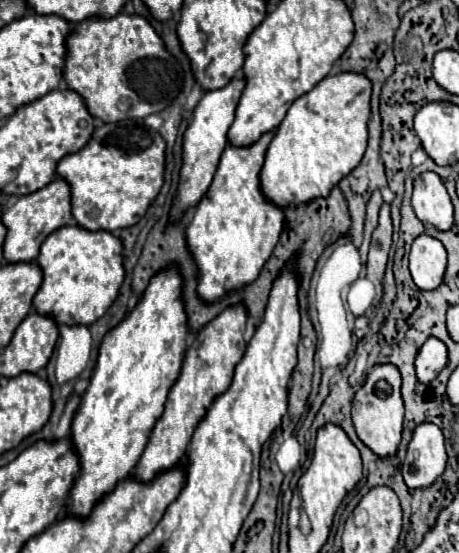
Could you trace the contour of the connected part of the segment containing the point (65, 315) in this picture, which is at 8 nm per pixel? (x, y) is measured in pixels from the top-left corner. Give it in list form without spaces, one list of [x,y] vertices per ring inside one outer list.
[[[63,226],[51,232],[39,252],[43,284],[33,298],[33,308],[39,314],[53,316],[57,324],[93,324],[115,302],[125,278],[123,244],[107,230],[91,232],[81,226]]]

